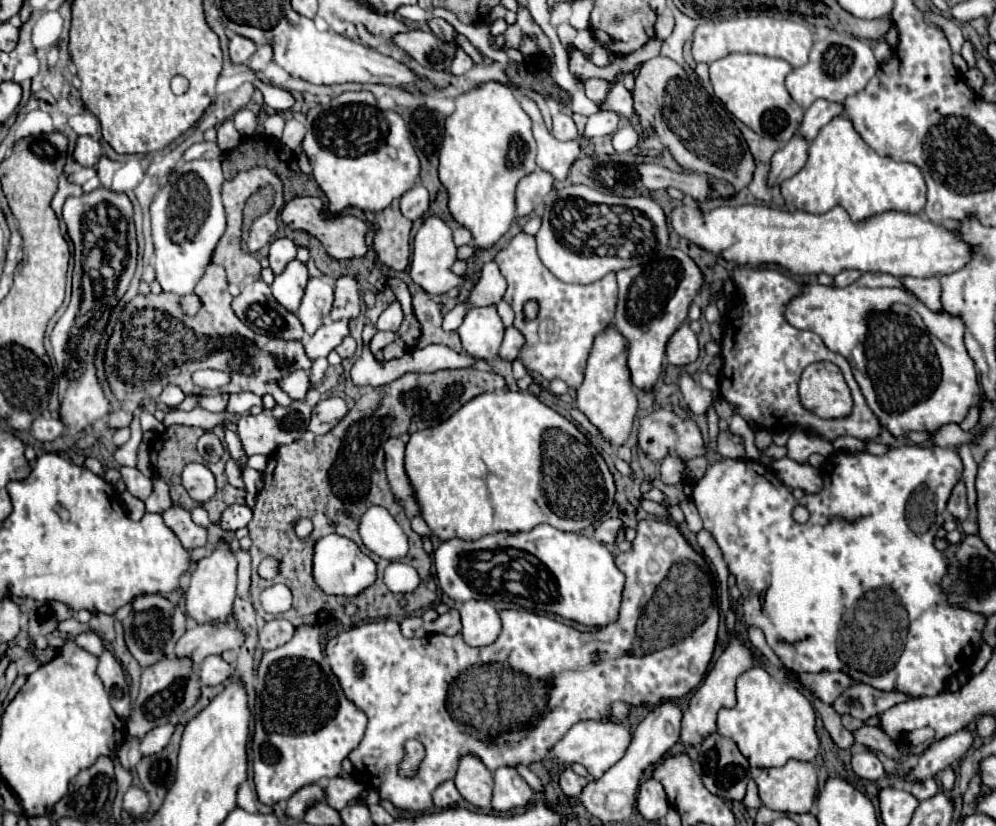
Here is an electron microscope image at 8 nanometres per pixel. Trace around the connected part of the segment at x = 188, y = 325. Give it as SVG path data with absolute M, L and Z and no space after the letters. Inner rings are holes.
M210 265L196 285L202 307L194 317L182 311L180 297L174 293L160 295L138 295L124 309L116 333L108 341L106 351L106 377L118 401L142 403L148 397L148 387L152 385L178 385L186 395L216 395L216 393L242 393L250 391L256 395L270 393L276 403L288 405L292 399L276 385L276 379L286 377L296 369L308 371L312 359L308 359L300 341L286 341L276 337L266 337L250 331L230 309L232 295L228 293L226 271L222 265ZM142 323L142 327L138 325ZM170 361L188 361L182 365L172 365ZM196 369L220 369L228 371L232 381L216 391L200 389L192 383L190 375Z

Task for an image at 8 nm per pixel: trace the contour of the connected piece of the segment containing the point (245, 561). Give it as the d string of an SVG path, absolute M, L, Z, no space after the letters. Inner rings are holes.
M238 549L234 553L236 561L238 561L238 595L248 597L248 589L250 589L250 553L244 549Z

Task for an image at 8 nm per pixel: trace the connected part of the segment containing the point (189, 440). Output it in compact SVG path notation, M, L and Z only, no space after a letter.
M172 425L164 433L154 437L150 449L150 463L154 473L160 475L172 491L172 499L180 501L184 509L194 509L196 501L182 487L182 469L188 463L202 463L202 457L196 451L196 441L202 435L202 429Z

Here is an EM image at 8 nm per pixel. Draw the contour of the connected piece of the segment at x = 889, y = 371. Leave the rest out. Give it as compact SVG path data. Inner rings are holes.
M866 273L860 281L844 289L818 283L804 285L800 297L788 303L786 321L798 329L818 333L830 351L848 359L868 407L894 437L910 431L936 431L948 423L962 423L968 409L980 401L976 367L964 349L964 323L948 313L936 317L936 313L916 301L910 291L904 287L882 287L882 281L884 275ZM910 313L918 313L920 323L916 323Z

